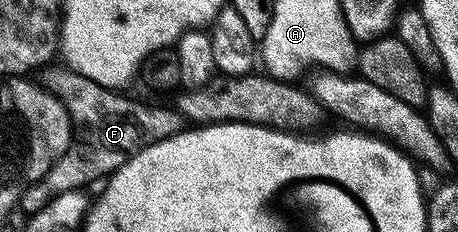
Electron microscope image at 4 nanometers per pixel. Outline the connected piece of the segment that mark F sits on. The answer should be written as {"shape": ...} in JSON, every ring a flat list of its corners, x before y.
{"shape":[[58,67,45,73,41,83,65,106,78,142,72,143,69,154,57,158,54,166,20,196,18,207,24,208,27,214,41,210,41,206,57,198,57,194,83,190,94,180,102,181,118,170,130,156,165,138,173,138,185,128,185,117,178,107,162,108,159,104,130,100,123,96,127,94,122,91,101,86,93,82,93,78,85,78,69,67]]}

